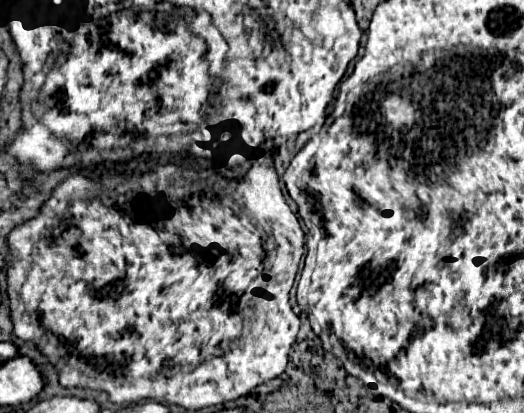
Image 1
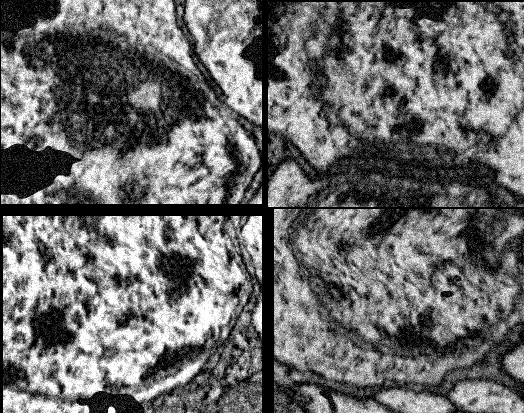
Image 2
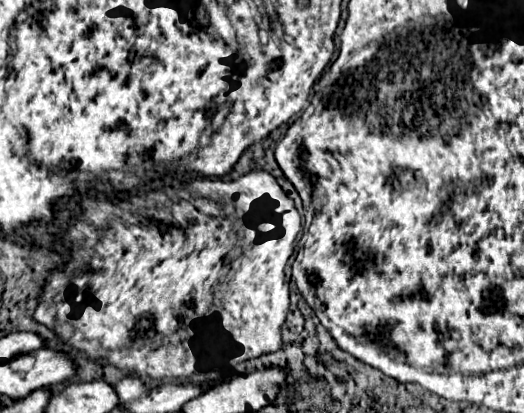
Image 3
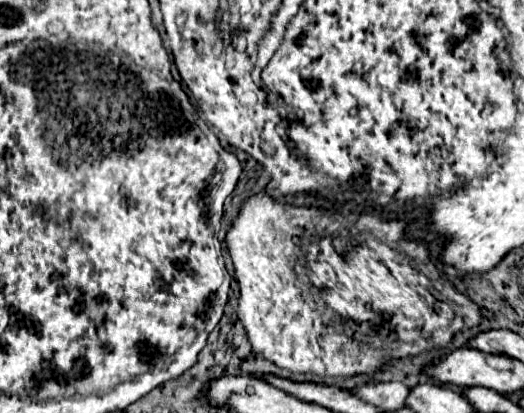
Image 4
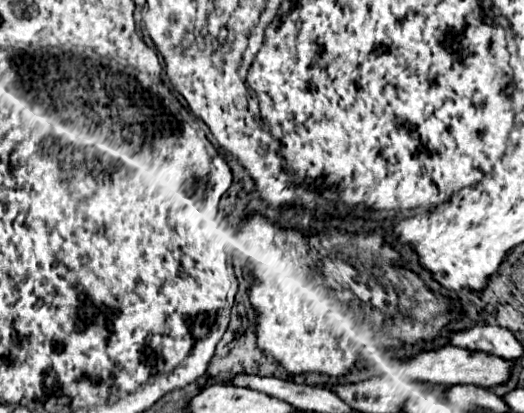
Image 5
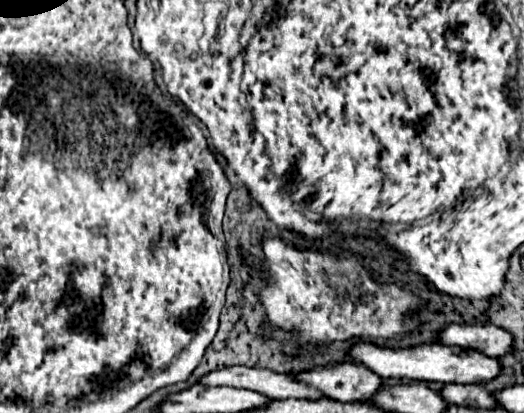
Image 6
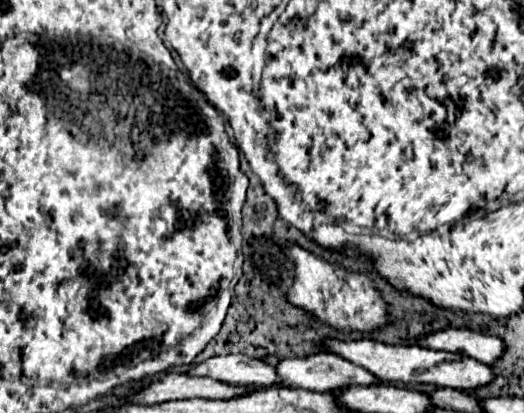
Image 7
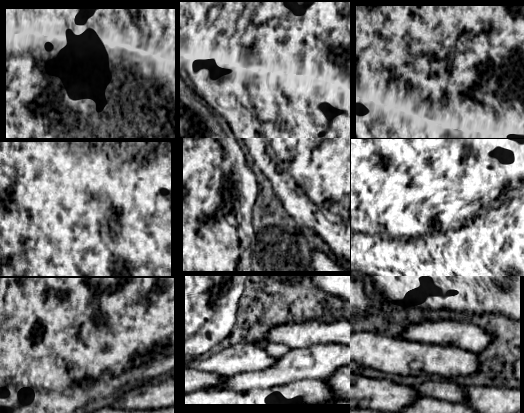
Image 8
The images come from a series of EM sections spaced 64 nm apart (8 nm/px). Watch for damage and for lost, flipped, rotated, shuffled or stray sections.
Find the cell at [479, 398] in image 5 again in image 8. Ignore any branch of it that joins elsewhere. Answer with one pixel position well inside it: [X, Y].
[448, 391]

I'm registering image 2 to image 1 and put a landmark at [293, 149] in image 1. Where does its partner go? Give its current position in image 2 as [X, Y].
[251, 132]

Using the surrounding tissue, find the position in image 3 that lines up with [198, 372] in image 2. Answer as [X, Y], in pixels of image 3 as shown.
[353, 355]

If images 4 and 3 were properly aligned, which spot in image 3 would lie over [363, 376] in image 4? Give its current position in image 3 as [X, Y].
[164, 366]

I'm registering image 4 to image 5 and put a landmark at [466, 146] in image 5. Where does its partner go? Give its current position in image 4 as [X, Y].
[475, 146]

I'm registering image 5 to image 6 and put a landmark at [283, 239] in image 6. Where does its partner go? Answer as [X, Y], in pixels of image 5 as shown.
[283, 236]

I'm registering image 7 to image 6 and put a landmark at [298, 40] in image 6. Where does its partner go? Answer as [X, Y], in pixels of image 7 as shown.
[325, 37]

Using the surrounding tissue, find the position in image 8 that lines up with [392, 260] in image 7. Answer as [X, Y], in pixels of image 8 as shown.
[395, 257]

